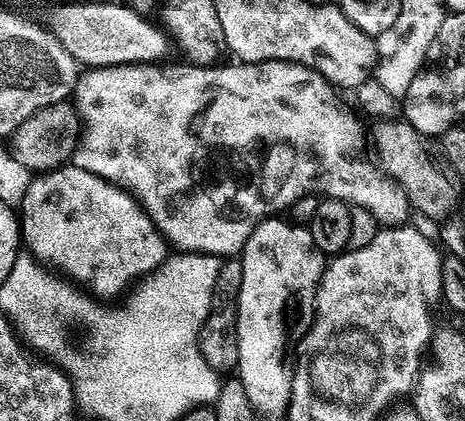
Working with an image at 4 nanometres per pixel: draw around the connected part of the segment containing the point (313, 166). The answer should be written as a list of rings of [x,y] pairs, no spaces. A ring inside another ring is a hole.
[[[259,61],[257,63],[233,63],[234,65],[222,65],[223,63],[215,63],[213,65],[192,65],[189,63],[181,63],[182,65],[166,65],[167,63],[143,63],[140,65],[109,65],[108,67],[96,67],[95,69],[86,67],[77,74],[76,80],[72,85],[72,106],[77,114],[77,120],[80,122],[80,136],[77,138],[76,148],[73,151],[72,163],[84,171],[88,171],[92,175],[102,177],[103,180],[109,181],[111,185],[118,186],[123,193],[129,195],[141,208],[144,210],[147,217],[149,217],[154,228],[158,230],[159,234],[171,246],[175,245],[175,250],[183,253],[211,253],[213,257],[219,259],[227,259],[233,255],[241,254],[244,243],[248,239],[248,235],[257,227],[259,221],[266,220],[271,215],[281,214],[283,211],[289,210],[290,206],[295,201],[307,195],[317,195],[319,198],[325,199],[328,197],[335,197],[337,201],[345,201],[347,205],[359,205],[374,216],[375,221],[381,223],[386,227],[397,227],[407,220],[406,217],[412,213],[412,206],[409,199],[406,198],[406,193],[398,186],[397,182],[393,180],[385,171],[383,171],[373,160],[365,161],[356,150],[350,149],[350,137],[358,137],[362,133],[362,125],[358,122],[359,114],[357,112],[349,113],[346,109],[341,109],[334,101],[326,101],[326,92],[332,89],[329,81],[323,81],[318,76],[316,69],[309,69],[307,65],[293,65],[291,61]]]

